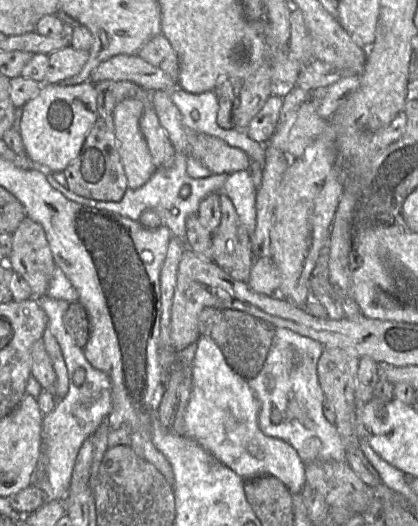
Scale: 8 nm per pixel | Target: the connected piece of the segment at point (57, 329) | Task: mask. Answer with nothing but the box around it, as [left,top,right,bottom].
[34,294,77,357]

